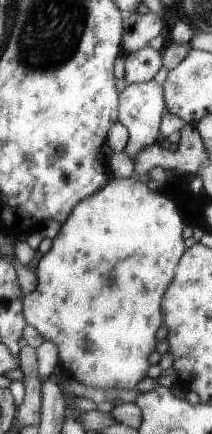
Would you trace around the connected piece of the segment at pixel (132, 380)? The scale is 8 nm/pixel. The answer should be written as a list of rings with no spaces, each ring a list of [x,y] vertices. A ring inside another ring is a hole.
[[[114,178],[109,184],[96,194],[85,198],[71,215],[66,223],[62,224],[59,234],[53,239],[53,246],[43,255],[34,269],[37,275],[37,287],[33,293],[23,297],[23,315],[26,324],[35,327],[41,333],[44,341],[53,341],[57,345],[58,365],[64,369],[72,378],[87,387],[100,389],[121,389],[133,390],[135,386],[145,377],[151,367],[149,356],[157,349],[157,336],[161,325],[163,325],[163,309],[161,303],[165,299],[165,291],[173,283],[176,277],[177,263],[181,261],[185,253],[185,243],[183,243],[183,217],[177,211],[175,201],[167,196],[167,189],[151,191],[145,179]]]

